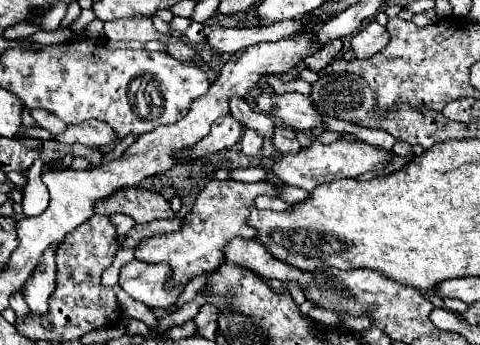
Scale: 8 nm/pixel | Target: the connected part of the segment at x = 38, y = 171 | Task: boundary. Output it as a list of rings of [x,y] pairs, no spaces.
[[[36,160],[26,172],[28,184],[24,186],[24,200],[22,200],[26,216],[40,216],[48,206],[48,190],[42,182],[42,166],[44,162]]]

